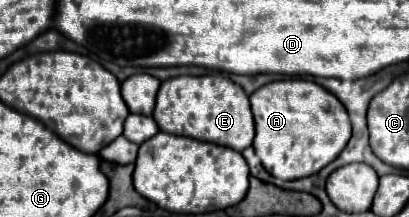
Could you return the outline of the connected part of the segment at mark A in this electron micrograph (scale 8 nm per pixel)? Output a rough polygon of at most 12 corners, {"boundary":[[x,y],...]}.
{"boundary":[[314,81],[250,95],[252,147],[278,179],[318,173],[352,133]]}

